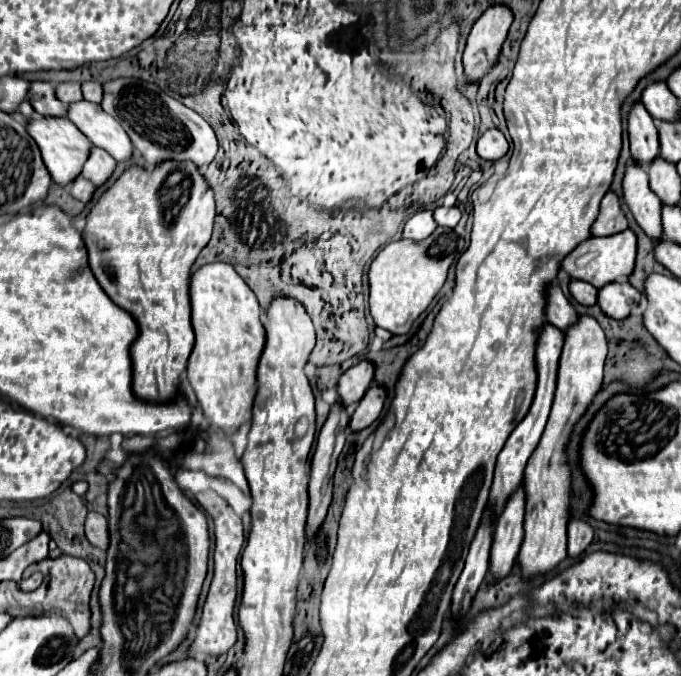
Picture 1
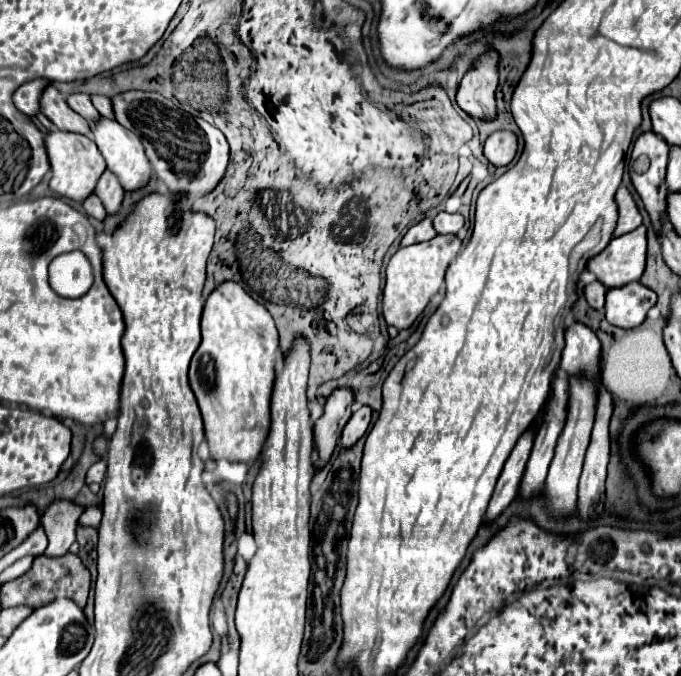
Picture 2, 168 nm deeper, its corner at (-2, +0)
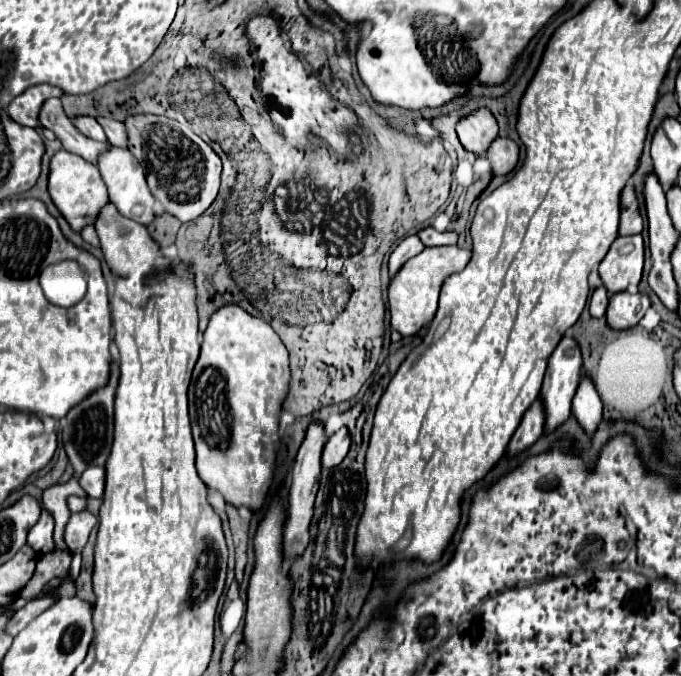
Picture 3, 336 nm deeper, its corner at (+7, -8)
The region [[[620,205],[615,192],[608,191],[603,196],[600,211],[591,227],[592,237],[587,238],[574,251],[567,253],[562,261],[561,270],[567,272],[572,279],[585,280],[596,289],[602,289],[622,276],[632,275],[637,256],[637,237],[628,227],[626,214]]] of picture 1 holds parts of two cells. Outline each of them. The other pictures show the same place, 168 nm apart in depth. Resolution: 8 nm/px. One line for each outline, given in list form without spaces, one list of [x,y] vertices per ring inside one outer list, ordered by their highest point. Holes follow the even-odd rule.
[[[608,191],[600,203],[600,211],[591,227],[592,237],[613,236],[629,228],[626,214],[615,192]]]
[[[631,228],[618,232],[613,236],[589,237],[578,245],[574,251],[565,255],[561,264],[561,270],[567,272],[572,279],[585,280],[602,289],[606,284],[615,282],[618,278],[632,275],[637,256],[637,237]]]

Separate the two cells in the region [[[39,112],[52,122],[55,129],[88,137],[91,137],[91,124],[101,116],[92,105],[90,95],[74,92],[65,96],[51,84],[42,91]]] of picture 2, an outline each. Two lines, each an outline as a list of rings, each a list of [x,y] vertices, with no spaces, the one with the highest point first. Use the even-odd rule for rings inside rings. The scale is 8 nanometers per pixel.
[[[51,84],[42,91],[39,112],[52,122],[55,129],[65,132],[77,132],[91,137],[91,124],[80,114],[74,112],[66,103],[65,94],[60,93]]]
[[[74,92],[66,95],[66,103],[68,106],[82,116],[89,124],[93,124],[97,118],[100,118],[100,114],[96,108],[92,105],[90,95],[83,92]]]

